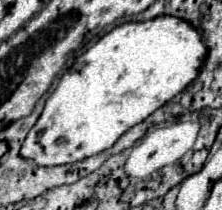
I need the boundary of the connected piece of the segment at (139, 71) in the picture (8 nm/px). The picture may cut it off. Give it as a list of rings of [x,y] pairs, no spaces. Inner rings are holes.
[[[160,16],[148,22],[126,22],[104,34],[92,48],[80,54],[74,64],[64,72],[56,90],[46,100],[46,106],[38,122],[28,132],[20,154],[38,166],[58,166],[80,162],[108,150],[126,130],[146,120],[152,112],[180,94],[198,74],[206,58],[206,46],[202,34],[186,20],[174,16]],[[58,138],[66,138],[64,144],[56,144]]]

